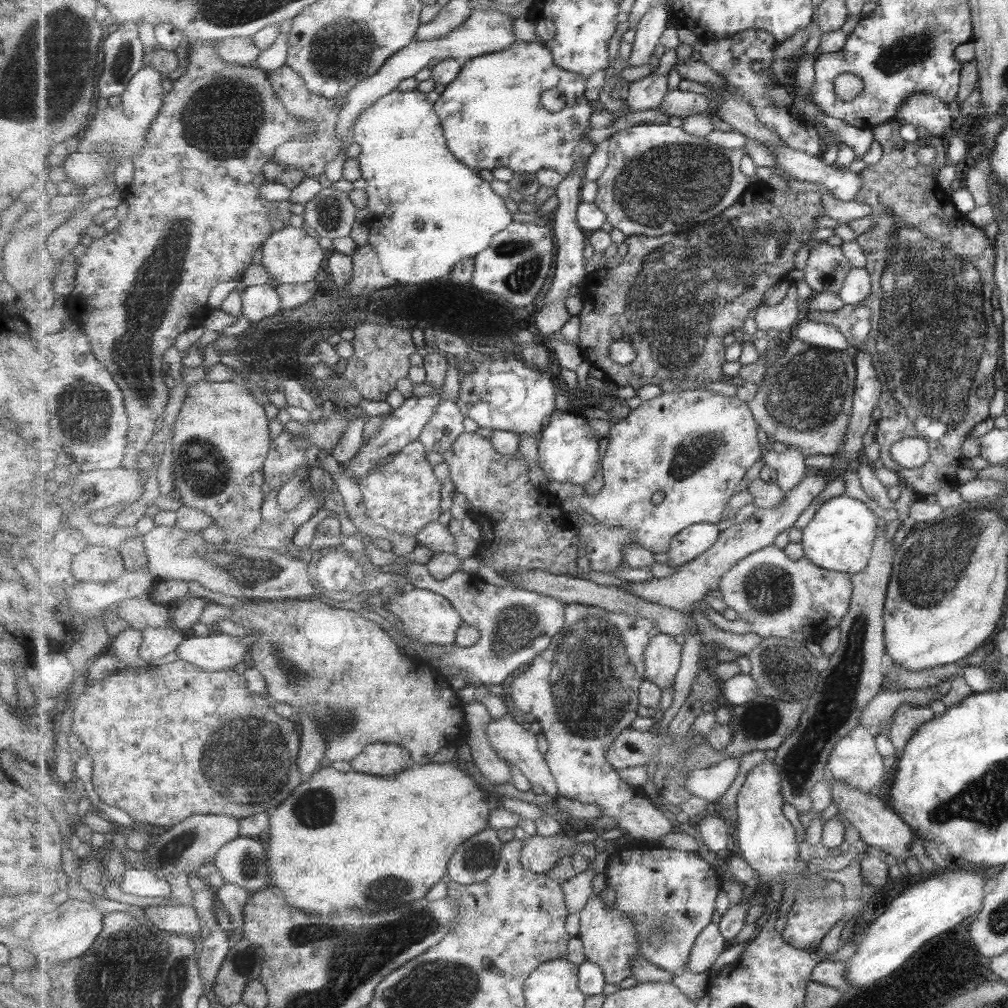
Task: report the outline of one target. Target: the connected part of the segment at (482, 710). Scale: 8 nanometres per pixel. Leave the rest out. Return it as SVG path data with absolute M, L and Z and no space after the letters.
M472 702L465 705L465 718L467 724L467 743L472 750L472 759L476 764L480 773L485 779L497 784L507 784L512 777L510 764L499 758L499 754L496 752L496 748L493 748L492 742L489 736L489 726L495 719L489 712L489 709L482 702Z

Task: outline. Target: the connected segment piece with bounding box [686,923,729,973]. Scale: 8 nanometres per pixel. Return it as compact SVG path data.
M709 924L696 940L686 970L696 973L710 971L715 960L728 948L729 941L721 932L719 924Z

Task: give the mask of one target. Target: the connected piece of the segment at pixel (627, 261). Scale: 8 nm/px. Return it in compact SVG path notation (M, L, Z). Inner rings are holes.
M766 183L760 185L752 185L747 193L739 202L737 202L728 211L724 211L721 216L717 216L717 220L711 220L709 226L705 228L705 224L699 224L691 230L685 230L683 236L675 236L677 233L667 233L663 236L647 236L647 235L635 235L628 237L625 242L628 244L628 252L622 257L622 262L619 266L613 269L607 269L603 267L601 269L589 270L589 274L586 277L586 281L583 283L582 293L584 299L584 307L581 314L582 325L580 330L581 342L579 344L580 350L584 352L588 361L593 367L600 369L605 373L606 378L614 381L619 386L632 386L635 390L643 388L645 384L659 385L663 380L697 380L706 382L717 382L723 378L724 371L723 366L727 362L725 360L725 336L735 332L737 329L742 329L745 320L749 318L749 312L751 310L757 310L764 304L765 293L785 279L789 272L794 270L795 264L795 252L803 246L803 244L809 242L813 230L817 230L817 225L813 224L813 218L825 216L825 205L823 205L823 196L817 192L797 193L793 187L787 189L785 193L779 193L773 191ZM613 326L619 326L622 331L622 337L620 340L623 342L629 342L635 347L635 350L640 355L640 358L629 364L619 364L612 359L611 347L618 340L613 339L611 336L611 328Z

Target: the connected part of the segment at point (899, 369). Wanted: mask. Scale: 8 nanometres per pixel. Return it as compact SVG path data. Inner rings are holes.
M895 118L891 122L891 150L883 150L883 156L881 160L872 166L867 166L861 170L861 188L859 188L857 194L854 196L854 201L862 202L869 206L871 214L869 219L872 220L872 225L869 230L857 235L854 239L860 246L863 256L865 257L864 270L870 275L870 293L857 304L844 305L841 307L841 311L837 313L825 314L825 322L831 326L837 326L841 331L841 334L845 337L849 346L853 346L855 350L864 352L873 362L873 367L878 367L877 380L883 384L883 390L881 390L878 398L878 408L881 409L881 418L876 424L876 431L874 434L874 441L877 442L880 447L879 460L881 460L884 468L899 472L903 478L905 478L906 484L909 484L914 490L915 494L919 498L924 498L927 494L935 494L937 490L945 488L945 486L951 486L951 488L957 488L957 479L955 477L955 471L962 467L962 460L960 448L962 442L967 438L967 432L975 424L987 420L989 417L989 403L991 402L991 393L993 391L991 387L991 381L993 380L993 372L997 372L997 369L1001 366L1001 325L1002 314L1001 310L993 309L993 292L997 292L995 264L997 261L996 240L993 236L989 236L989 232L985 232L985 228L977 228L971 221L965 218L965 215L959 214L955 211L953 204L950 202L949 196L945 195L939 184L933 179L933 172L939 171L944 165L947 164L945 160L945 142L944 137L931 136L917 137L914 142L905 142L899 137L900 126L897 124ZM921 146L933 146L937 152L935 152L935 162L929 166L919 165L917 159L915 159L915 152L921 148ZM902 438L922 438L925 440L928 446L928 459L923 466L919 468L903 468L899 466L890 457L890 448L894 442L901 440Z

